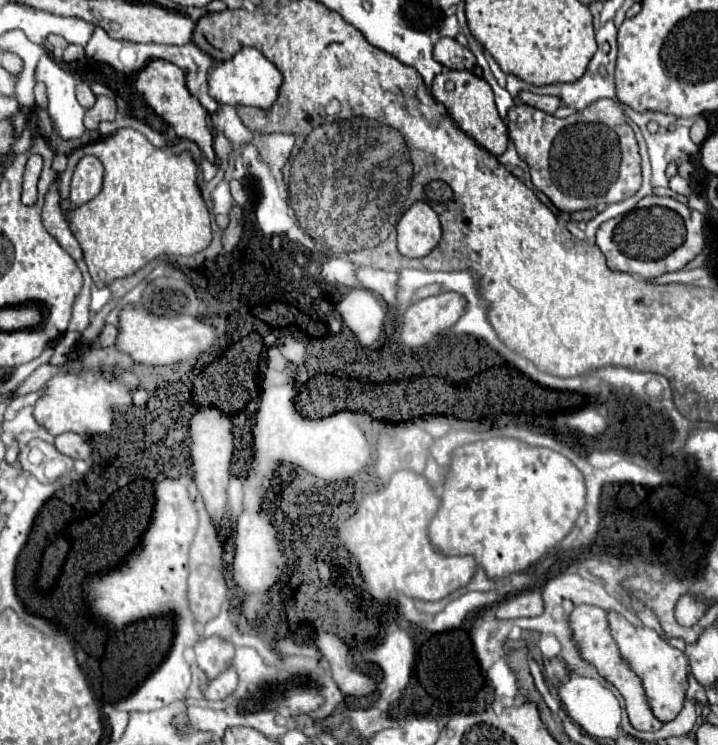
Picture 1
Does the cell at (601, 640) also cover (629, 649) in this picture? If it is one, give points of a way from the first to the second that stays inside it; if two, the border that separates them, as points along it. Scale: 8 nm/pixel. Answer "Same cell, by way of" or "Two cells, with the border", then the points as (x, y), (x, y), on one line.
Two cells, with the border (606, 611), (611, 636), (617, 643), (619, 654), (623, 662), (626, 662), (627, 666), (641, 680), (647, 701)

